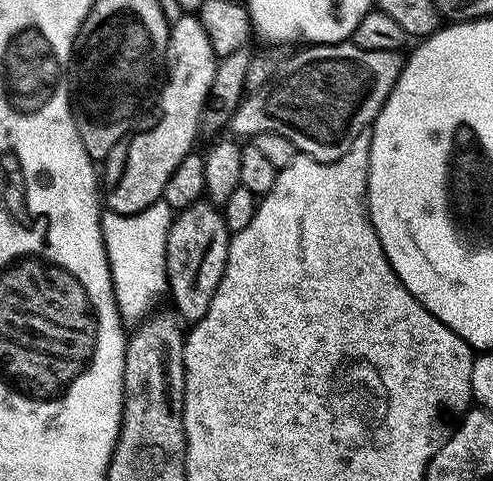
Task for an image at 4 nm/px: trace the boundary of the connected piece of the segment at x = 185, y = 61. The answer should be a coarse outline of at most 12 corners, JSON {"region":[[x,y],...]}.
{"region":[[173,18],[158,118],[104,160],[109,212],[161,201],[195,148],[219,58]]}

